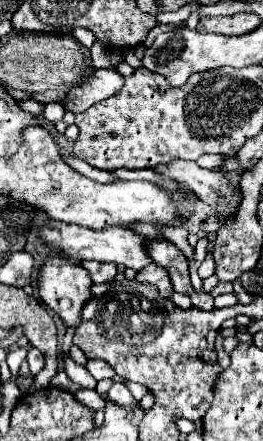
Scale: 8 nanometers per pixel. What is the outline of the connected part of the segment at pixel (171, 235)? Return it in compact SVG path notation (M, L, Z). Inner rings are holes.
M155 225L155 228L162 232L163 236L174 243L180 249L188 260L193 259L194 248L188 242L188 232L182 227L167 227Z

